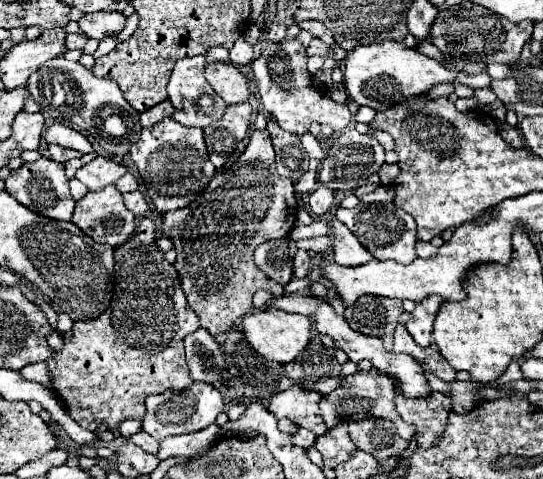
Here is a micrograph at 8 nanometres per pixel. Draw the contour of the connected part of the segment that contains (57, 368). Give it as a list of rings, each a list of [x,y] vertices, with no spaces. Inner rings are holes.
[[[141,218],[129,242],[115,248],[115,292],[109,308],[93,320],[77,320],[69,332],[63,332],[63,348],[49,360],[53,388],[67,404],[69,416],[83,428],[97,432],[99,426],[107,430],[117,428],[127,418],[143,420],[145,398],[163,394],[165,390],[185,390],[193,384],[187,374],[183,338],[199,328],[199,318],[189,308],[173,264],[165,262],[163,252],[155,244],[151,218]]]

